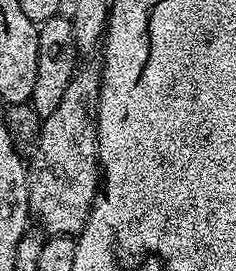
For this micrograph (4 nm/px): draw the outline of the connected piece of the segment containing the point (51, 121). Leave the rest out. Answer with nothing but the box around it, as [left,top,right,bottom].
[27,58,103,237]

